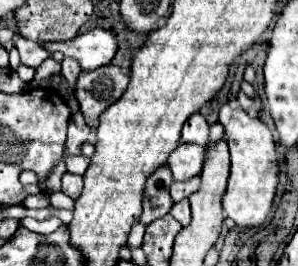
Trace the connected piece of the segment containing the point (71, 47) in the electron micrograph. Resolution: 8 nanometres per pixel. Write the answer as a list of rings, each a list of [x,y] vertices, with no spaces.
[[[94,28],[84,34],[78,34],[74,40],[60,42],[58,50],[64,56],[78,60],[82,70],[96,70],[100,66],[106,66],[114,58],[116,48],[118,44],[108,30]]]

